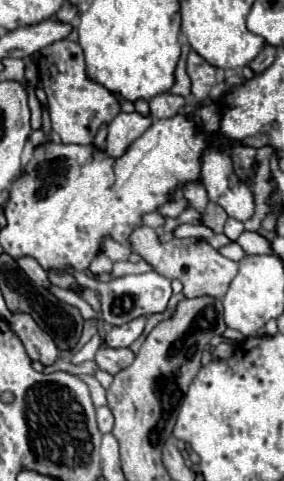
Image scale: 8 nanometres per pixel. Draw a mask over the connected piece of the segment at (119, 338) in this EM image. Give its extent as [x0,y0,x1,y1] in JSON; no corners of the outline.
[106,317,146,347]

